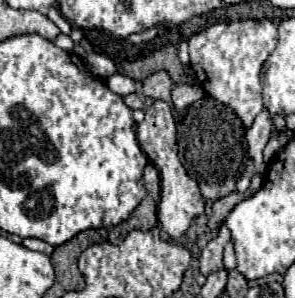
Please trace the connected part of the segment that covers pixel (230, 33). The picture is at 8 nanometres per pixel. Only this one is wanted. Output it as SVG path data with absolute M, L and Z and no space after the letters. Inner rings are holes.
M241 20L241 22L221 22L209 26L205 32L199 32L189 38L189 54L191 54L191 68L197 74L201 88L213 96L217 102L227 104L239 116L245 128L249 128L255 116L263 110L261 100L261 66L267 56L277 46L277 26L271 20Z

